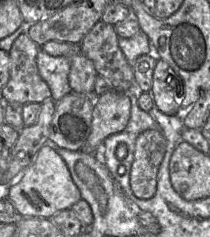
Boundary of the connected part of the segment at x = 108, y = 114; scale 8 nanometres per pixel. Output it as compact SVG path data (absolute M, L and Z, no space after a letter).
M111 90L96 96L92 110L90 134L81 150L94 154L106 137L125 129L129 118L130 98L128 92Z

